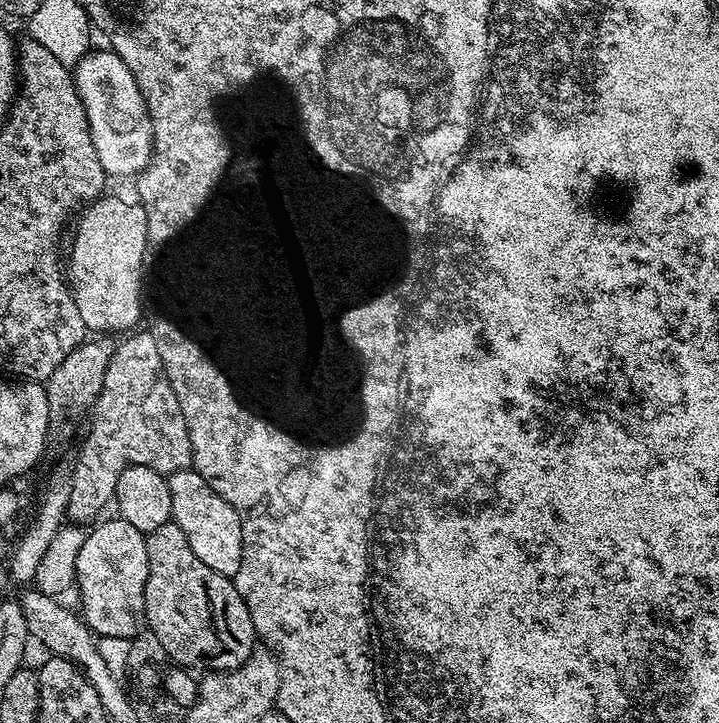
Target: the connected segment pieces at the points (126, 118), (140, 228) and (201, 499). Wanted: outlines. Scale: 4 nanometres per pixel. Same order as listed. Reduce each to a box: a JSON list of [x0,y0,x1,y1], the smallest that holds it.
[[74,50,152,177],[70,194,149,334],[168,468,242,578]]

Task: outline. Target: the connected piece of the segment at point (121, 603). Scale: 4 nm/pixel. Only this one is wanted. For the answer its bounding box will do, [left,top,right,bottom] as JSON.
[74,520,148,641]

